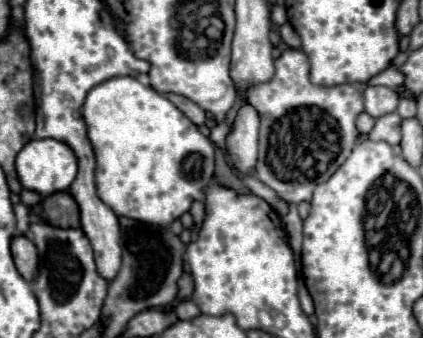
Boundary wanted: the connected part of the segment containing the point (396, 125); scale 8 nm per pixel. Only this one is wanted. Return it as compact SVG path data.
M396 112L384 114L384 116L376 118L376 126L368 134L368 138L382 140L382 142L388 142L390 146L396 146L396 144L400 144L400 124L402 124L402 118Z

